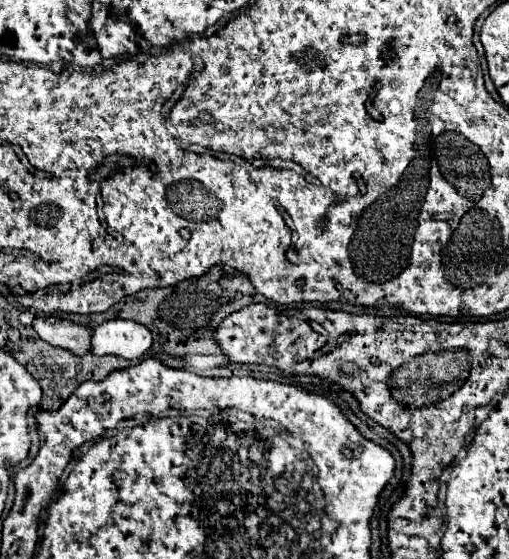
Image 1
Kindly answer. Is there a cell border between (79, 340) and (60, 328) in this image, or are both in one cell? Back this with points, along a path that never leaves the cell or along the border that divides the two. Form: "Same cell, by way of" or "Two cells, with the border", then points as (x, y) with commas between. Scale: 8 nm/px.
Same cell, by way of (80, 337)

